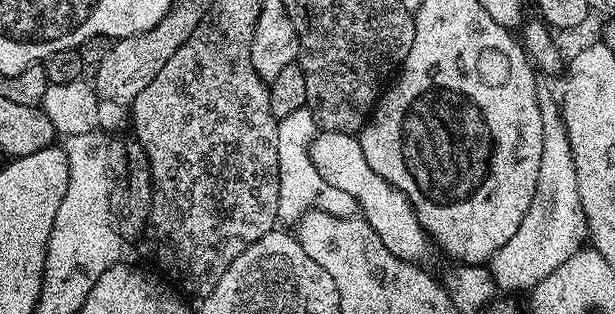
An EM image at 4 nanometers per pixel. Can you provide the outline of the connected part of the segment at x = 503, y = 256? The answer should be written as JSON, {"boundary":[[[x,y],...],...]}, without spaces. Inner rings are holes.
{"boundary":[[[536,73],[535,96],[543,125],[543,151],[539,166],[539,184],[528,214],[519,230],[495,252],[487,267],[500,291],[532,290],[546,279],[560,264],[584,249],[588,241],[589,225],[579,198],[578,176],[575,175],[574,156],[567,136],[564,113],[548,74]]]}

